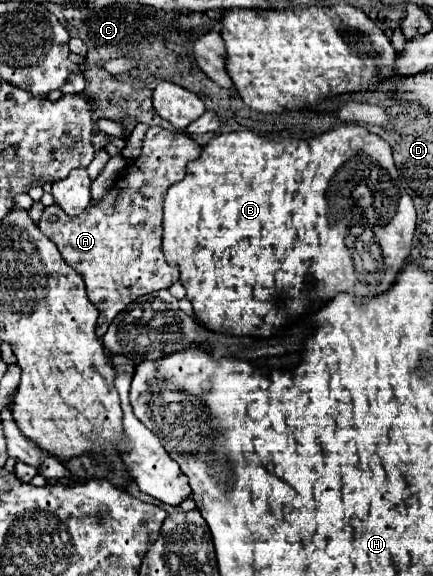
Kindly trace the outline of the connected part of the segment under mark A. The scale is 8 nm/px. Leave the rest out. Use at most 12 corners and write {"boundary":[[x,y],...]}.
{"boundary":[[149,128],[141,154],[79,216],[39,230],[85,280],[97,336],[179,270],[163,196],[201,146]]}

